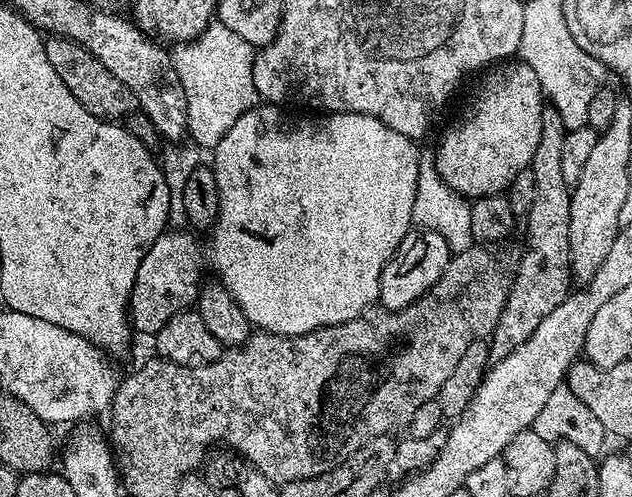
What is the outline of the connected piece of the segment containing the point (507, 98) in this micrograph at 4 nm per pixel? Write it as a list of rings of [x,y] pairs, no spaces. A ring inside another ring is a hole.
[[[502,61],[478,78],[477,87],[465,102],[465,111],[446,128],[435,159],[439,176],[466,200],[505,192],[519,172],[530,169],[535,144],[539,144],[543,105],[539,76],[525,62]]]

